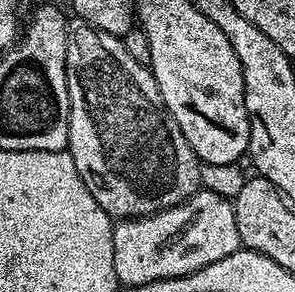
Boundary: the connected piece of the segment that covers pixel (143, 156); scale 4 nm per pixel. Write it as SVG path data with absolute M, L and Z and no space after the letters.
M70 19L65 30L65 73L69 95L67 151L75 162L75 170L79 170L79 178L91 190L91 198L99 202L110 218L150 216L182 204L198 191L202 165L187 138L183 138L183 130L179 130L175 118L165 109L152 71L127 54L122 37Z

